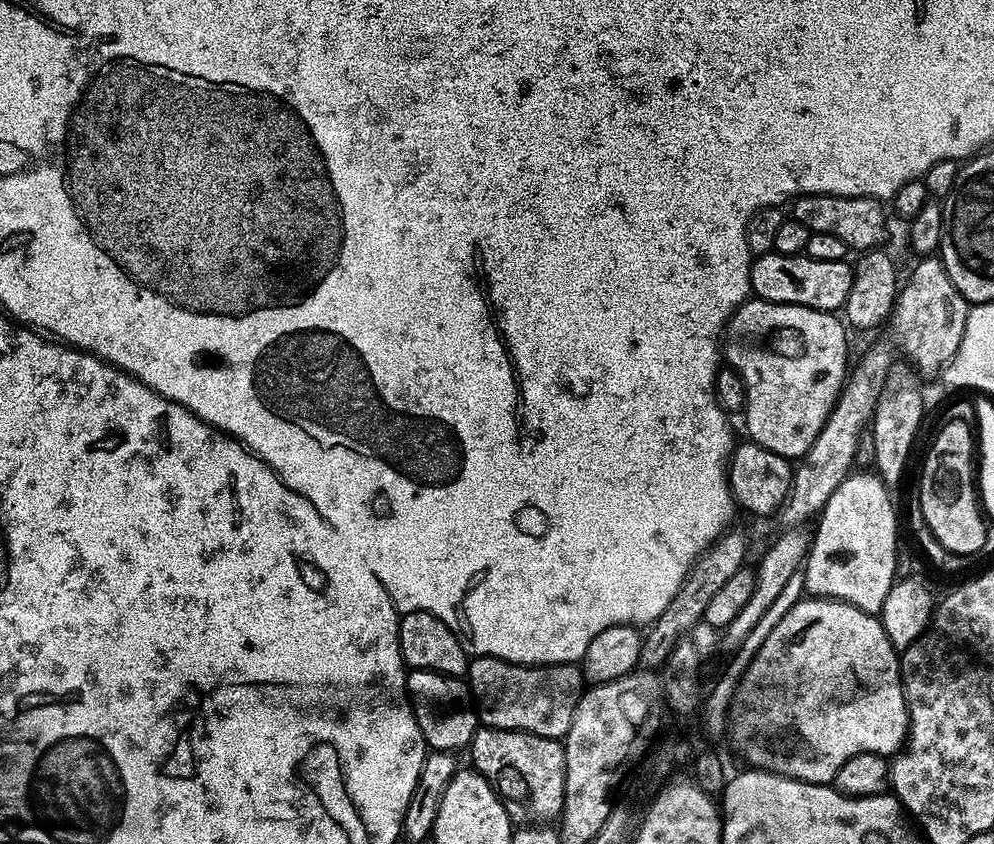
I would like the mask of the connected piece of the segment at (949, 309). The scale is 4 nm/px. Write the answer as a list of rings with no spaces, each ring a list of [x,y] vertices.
[[[925,257],[918,263],[910,280],[907,279],[901,289],[888,331],[893,342],[924,377],[939,377],[961,348],[972,308],[950,281],[939,257]]]

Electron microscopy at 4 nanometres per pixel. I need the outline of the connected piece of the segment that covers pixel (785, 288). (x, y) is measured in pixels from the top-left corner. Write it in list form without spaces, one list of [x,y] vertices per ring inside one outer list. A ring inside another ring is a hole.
[[[807,254],[759,257],[752,265],[752,290],[761,300],[776,305],[794,305],[837,313],[843,309],[853,286],[853,267],[847,262],[824,263],[811,260]]]

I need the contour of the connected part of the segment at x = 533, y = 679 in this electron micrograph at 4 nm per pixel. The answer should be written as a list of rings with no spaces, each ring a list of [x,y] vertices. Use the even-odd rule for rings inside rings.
[[[481,656],[469,663],[466,680],[484,728],[495,728],[497,732],[525,732],[547,740],[567,738],[586,691],[584,673],[575,664],[529,666],[489,656]]]

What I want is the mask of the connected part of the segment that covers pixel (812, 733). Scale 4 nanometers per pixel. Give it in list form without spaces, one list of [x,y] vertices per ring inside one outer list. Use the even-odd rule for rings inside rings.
[[[805,598],[800,604],[783,618],[782,622],[775,627],[766,644],[759,650],[754,658],[744,679],[739,683],[738,708],[744,717],[740,720],[740,732],[748,740],[757,740],[757,744],[748,752],[749,765],[759,766],[765,772],[775,772],[777,776],[786,776],[789,780],[800,780],[803,784],[831,785],[836,776],[842,770],[842,766],[850,758],[858,758],[867,752],[877,753],[885,758],[897,755],[909,742],[909,715],[907,694],[903,674],[901,672],[901,653],[890,642],[883,623],[877,617],[866,614],[849,604],[843,604],[841,600],[822,600],[819,598]],[[784,736],[784,756],[775,752],[768,743]]]

